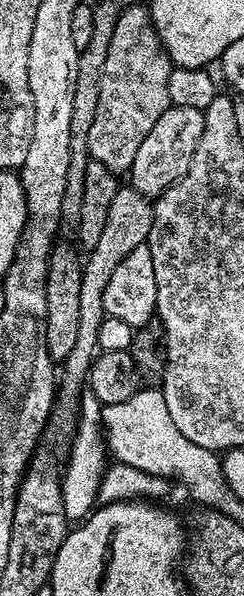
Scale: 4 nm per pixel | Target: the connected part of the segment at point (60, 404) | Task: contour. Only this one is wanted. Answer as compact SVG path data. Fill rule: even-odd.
M122 187L114 195L114 203L110 203L110 215L106 219L106 228L102 230L102 239L98 239L98 247L94 247L87 254L82 265L82 323L78 327L78 340L70 355L62 363L58 373L58 396L54 402L54 412L51 414L51 424L56 424L60 433L71 434L74 422L78 417L78 398L85 388L88 380L88 372L92 362L96 360L96 354L100 349L98 343L98 327L104 322L105 311L102 303L102 295L106 291L106 283L110 283L110 275L134 247L145 244L150 235L150 227L154 223L152 214L153 202L142 196L137 189Z

